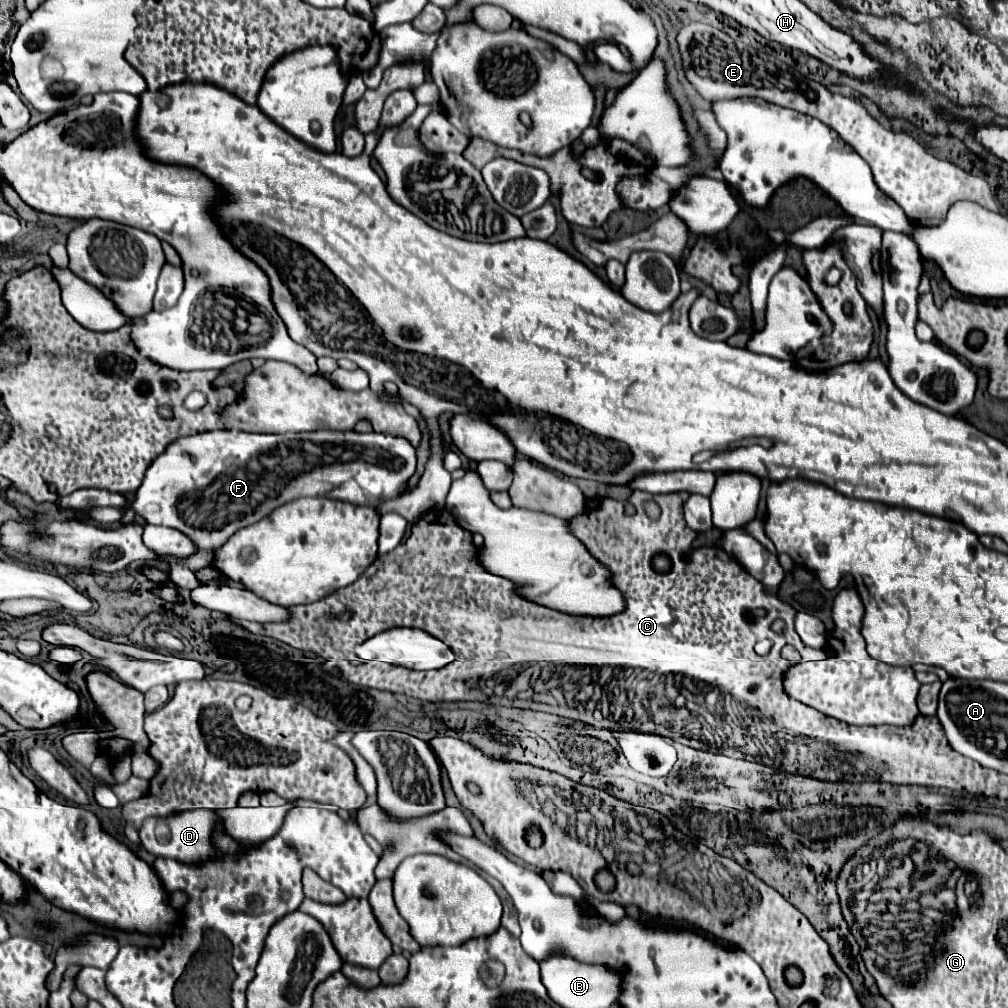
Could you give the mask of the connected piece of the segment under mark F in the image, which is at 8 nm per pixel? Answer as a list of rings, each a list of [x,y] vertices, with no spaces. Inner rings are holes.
[[[216,429],[192,437],[180,437],[166,447],[146,471],[132,499],[132,511],[152,525],[166,525],[184,533],[196,547],[216,551],[238,529],[248,527],[274,509],[298,497],[330,497],[358,505],[398,497],[416,471],[416,451],[406,437],[386,433],[356,433],[318,429],[316,433],[246,433]]]

